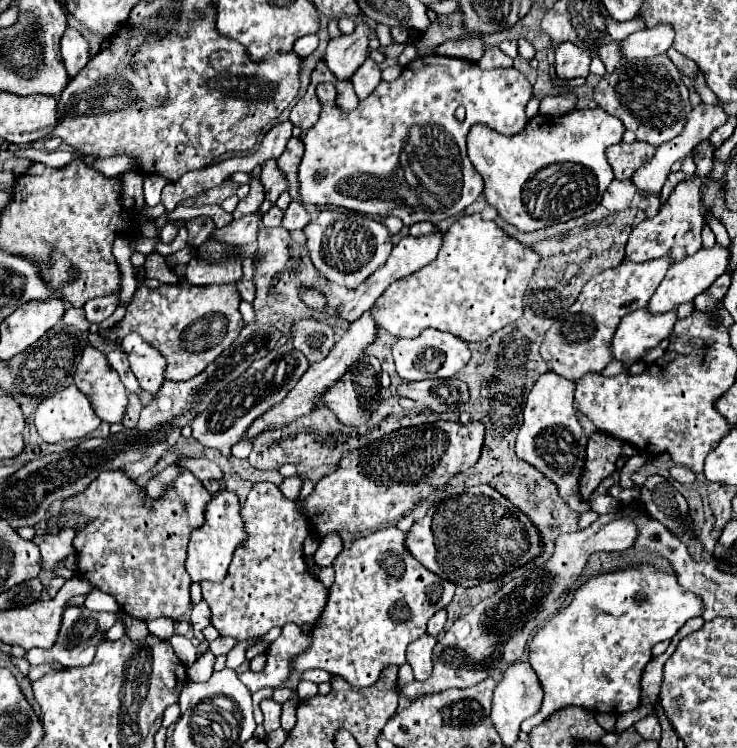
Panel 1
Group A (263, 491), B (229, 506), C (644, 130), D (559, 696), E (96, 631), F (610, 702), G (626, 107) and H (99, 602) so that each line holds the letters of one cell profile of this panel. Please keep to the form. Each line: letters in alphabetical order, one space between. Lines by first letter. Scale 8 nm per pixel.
A
B
C G
D F
E
H

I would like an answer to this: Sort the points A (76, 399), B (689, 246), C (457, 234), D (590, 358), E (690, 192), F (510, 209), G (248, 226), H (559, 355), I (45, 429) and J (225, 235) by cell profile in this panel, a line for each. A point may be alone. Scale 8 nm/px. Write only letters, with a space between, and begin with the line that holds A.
A I
B E
C
D H
F
G J

